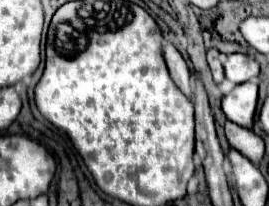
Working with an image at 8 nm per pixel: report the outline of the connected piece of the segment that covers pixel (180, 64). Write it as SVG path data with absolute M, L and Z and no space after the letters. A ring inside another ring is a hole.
M169 41L163 43L163 57L165 57L165 63L169 67L173 83L181 89L183 95L189 97L191 95L191 73L189 73L185 59L181 57L181 53Z

